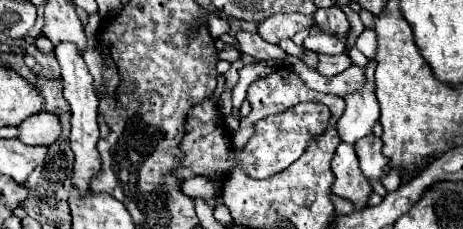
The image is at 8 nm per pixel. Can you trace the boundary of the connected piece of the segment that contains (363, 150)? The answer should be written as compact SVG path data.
M368 134L366 138L360 138L360 142L354 144L356 154L360 158L360 168L368 180L382 178L386 174L388 158L382 154L382 140L374 134Z

